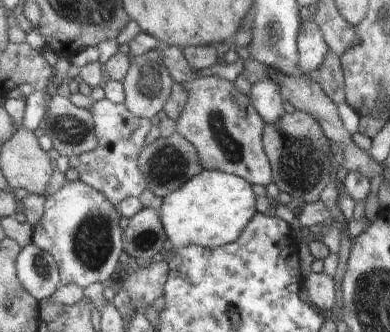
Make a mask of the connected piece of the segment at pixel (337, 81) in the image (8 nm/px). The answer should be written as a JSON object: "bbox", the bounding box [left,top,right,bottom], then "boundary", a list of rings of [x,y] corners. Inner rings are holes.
{"bbox":[316,50,346,106],"boundary":[[[331,50],[328,51],[323,63],[317,69],[316,78],[320,83],[320,88],[335,105],[340,106],[346,101],[342,62],[340,57]]]}

